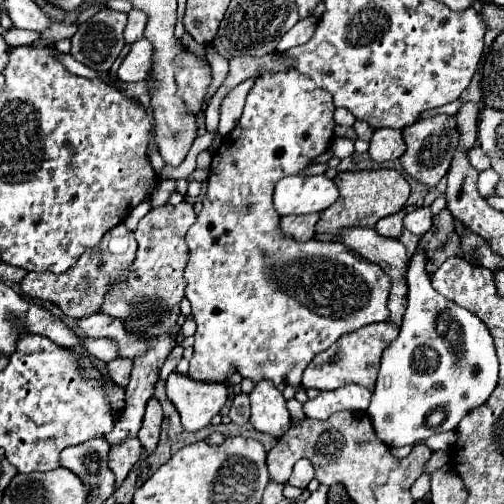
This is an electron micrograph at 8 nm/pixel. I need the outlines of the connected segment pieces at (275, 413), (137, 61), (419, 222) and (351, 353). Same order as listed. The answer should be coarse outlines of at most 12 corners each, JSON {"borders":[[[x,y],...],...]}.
{"borders":[[[271,381],[249,393],[249,423],[271,437],[291,427],[285,397]],[[151,43],[131,45],[117,75],[125,83],[145,81],[151,71]],[[417,207],[407,213],[407,231],[423,237],[431,229],[431,209]],[[389,323],[345,333],[311,361],[303,387],[373,389]]]}

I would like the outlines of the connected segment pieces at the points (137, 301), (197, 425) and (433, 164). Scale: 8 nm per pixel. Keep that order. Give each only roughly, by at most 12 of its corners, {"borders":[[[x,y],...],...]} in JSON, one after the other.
{"borders":[[[187,201],[137,227],[127,281],[101,313],[147,341],[109,445],[137,437],[185,297]],[[171,373],[165,389],[187,431],[209,425],[227,385]],[[455,115],[403,129],[403,169],[427,187],[447,173],[459,131]]]}

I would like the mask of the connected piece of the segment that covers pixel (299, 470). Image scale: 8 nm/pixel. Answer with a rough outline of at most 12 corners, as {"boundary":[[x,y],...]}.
{"boundary":[[311,461],[295,463],[288,484],[305,489],[313,477]]}

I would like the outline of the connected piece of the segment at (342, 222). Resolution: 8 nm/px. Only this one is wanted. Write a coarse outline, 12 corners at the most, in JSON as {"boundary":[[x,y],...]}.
{"boundary":[[395,169],[343,171],[339,201],[317,233],[375,227],[401,211],[409,183]]}

